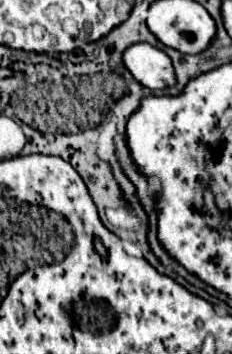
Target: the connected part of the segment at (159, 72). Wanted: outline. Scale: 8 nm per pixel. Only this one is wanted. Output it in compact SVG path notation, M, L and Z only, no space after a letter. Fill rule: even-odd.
M134 44L124 52L124 64L132 76L150 90L162 90L176 84L172 60L166 52L150 44Z

